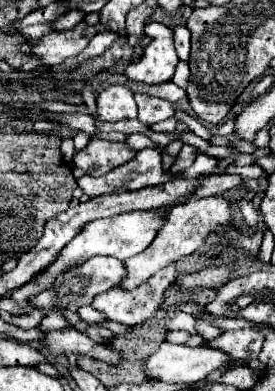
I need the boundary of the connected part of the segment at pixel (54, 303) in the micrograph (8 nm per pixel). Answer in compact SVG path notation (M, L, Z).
M92 257L90 261L86 261L86 265L78 267L78 269L72 269L70 273L64 273L60 281L56 281L46 293L40 293L36 297L36 307L48 307L48 309L70 309L76 313L78 307L82 305L90 305L92 299L98 295L98 293L104 293L116 285L120 285L126 277L126 267L120 259L116 257Z

